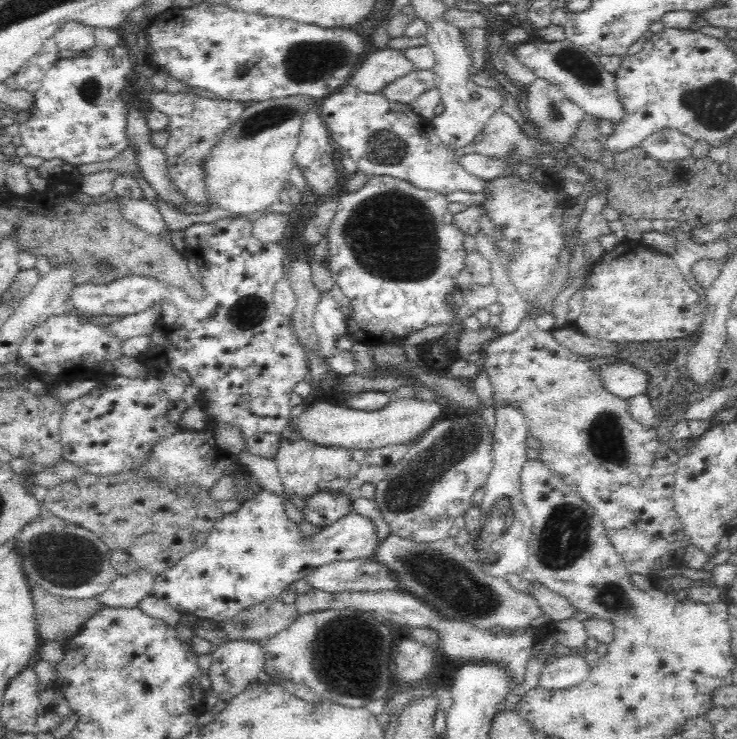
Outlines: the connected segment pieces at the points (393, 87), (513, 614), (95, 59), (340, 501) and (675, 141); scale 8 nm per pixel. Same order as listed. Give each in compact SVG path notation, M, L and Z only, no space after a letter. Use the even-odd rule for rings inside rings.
M433 69L414 70L385 86L381 92L392 102L410 104L418 96L437 88L436 73Z
M454 533L450 536L431 543L416 543L394 534L389 534L383 541L376 542L372 558L384 565L396 576L399 586L409 594L422 599L436 612L458 622L468 622L476 628L501 629L514 633L523 631L544 620L544 614L540 610L538 601L533 596L514 590L512 585L502 578L492 577L478 564L468 558L465 548L461 549L454 541Z
M125 43L114 48L93 45L79 52L79 56L56 60L49 66L41 80L40 88L33 92L34 105L28 120L19 128L21 144L28 150L28 155L49 161L60 159L65 167L73 171L76 167L94 162L114 160L118 154L130 146L127 137L129 106L122 99L122 91L128 83L126 77L132 70L131 53Z
M326 491L317 492L305 500L306 507L302 510L305 521L317 527L334 524L336 520L351 511L351 498Z
M665 128L653 132L641 147L652 159L660 162L685 160L692 155L695 140L674 129Z

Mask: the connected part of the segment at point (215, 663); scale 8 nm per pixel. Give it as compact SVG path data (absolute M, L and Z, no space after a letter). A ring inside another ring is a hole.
M228 639L212 652L212 663L206 672L210 679L211 689L219 696L220 705L227 703L232 697L238 696L252 684L262 678L265 666L265 650L263 643L252 640Z

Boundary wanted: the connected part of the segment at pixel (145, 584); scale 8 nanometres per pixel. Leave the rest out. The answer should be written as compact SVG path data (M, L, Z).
M136 568L129 575L117 576L110 585L95 596L100 608L136 608L139 602L153 592L155 578L146 569Z

